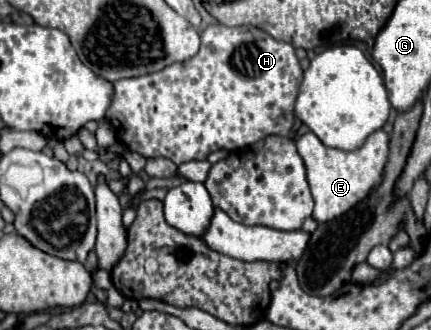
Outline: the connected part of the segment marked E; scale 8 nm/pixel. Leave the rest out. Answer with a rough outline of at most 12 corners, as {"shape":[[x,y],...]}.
{"shape":[[312,131],[296,141],[326,223],[382,183],[390,135],[360,149],[326,147]]}

